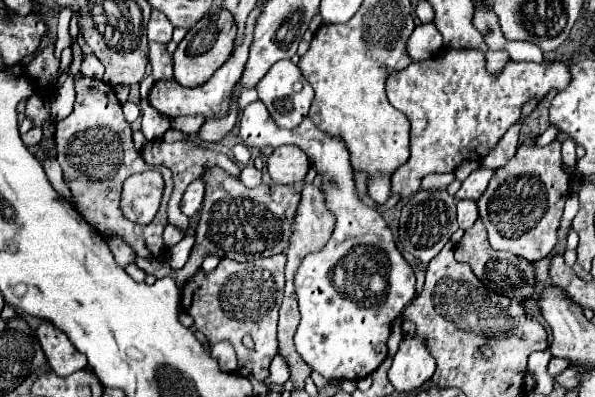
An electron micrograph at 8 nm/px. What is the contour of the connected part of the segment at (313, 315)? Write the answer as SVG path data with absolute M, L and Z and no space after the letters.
M253 101L243 111L241 123L241 139L249 149L261 149L261 147L281 147L281 145L297 145L301 147L311 167L317 171L317 175L323 177L321 193L325 197L325 207L335 217L335 231L329 239L329 243L319 251L311 253L303 259L301 267L295 273L295 293L299 301L301 321L295 333L295 347L299 355L311 365L313 371L323 375L325 379L361 379L371 375L387 357L387 339L391 335L391 323L401 315L403 307L415 297L415 273L411 265L403 259L399 253L393 233L379 211L367 207L357 199L355 185L353 185L353 171L349 163L349 149L341 141L341 137L331 137L325 131L321 131L311 117L305 117L301 125L293 129L279 127L263 101Z

